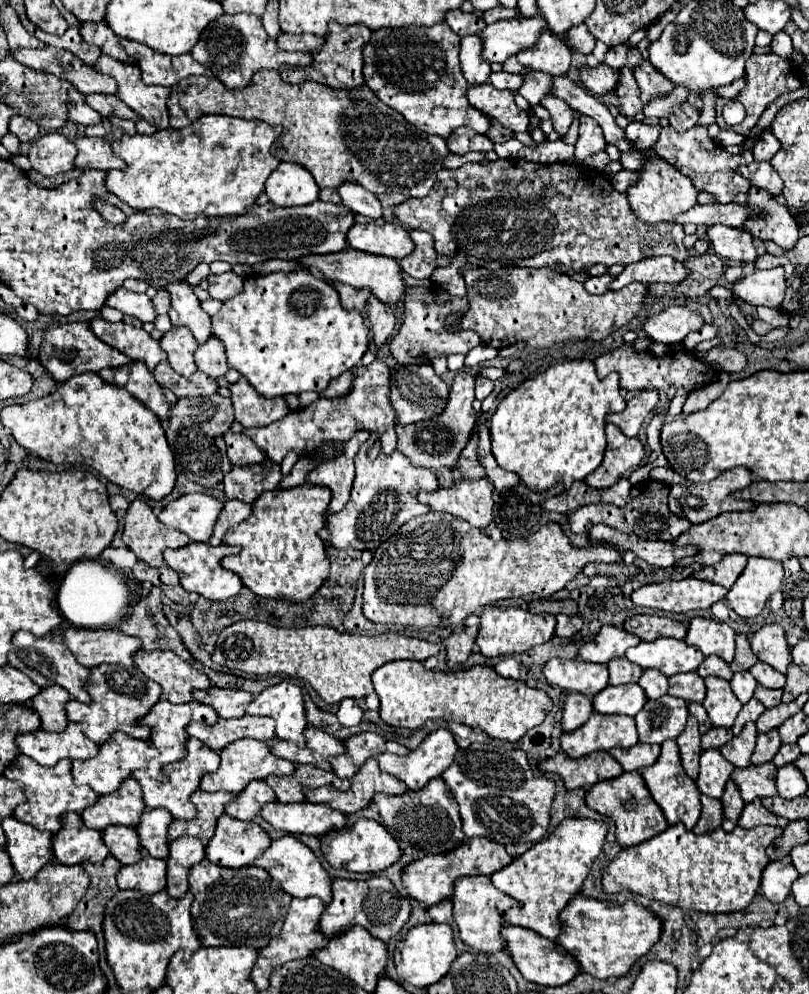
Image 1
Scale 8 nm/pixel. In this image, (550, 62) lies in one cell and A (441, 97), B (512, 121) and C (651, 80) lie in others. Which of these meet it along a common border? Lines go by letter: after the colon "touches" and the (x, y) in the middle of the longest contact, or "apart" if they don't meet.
A: apart
B: apart
C: apart

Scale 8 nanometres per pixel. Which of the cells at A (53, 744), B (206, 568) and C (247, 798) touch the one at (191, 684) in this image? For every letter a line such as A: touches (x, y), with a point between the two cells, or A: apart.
A: apart
B: apart
C: apart

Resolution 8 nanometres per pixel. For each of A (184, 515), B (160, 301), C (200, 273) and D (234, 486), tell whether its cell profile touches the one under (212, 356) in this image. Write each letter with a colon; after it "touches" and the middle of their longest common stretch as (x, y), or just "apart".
A: apart
B: apart
C: apart
D: apart

